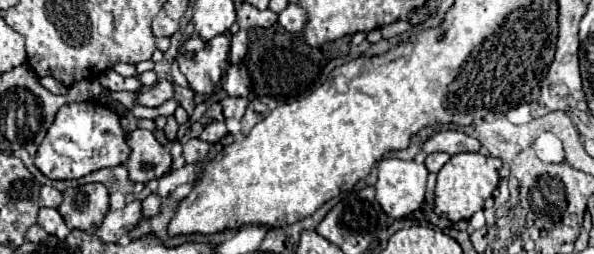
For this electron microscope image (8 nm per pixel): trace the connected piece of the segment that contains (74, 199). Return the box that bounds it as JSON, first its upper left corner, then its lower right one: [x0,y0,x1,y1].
[59,183,109,229]

